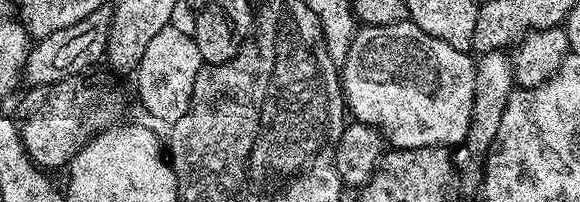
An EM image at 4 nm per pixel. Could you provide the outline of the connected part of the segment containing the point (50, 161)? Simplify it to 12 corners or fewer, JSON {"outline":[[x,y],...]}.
{"outline":[[77,76],[31,85],[18,131],[35,166],[65,167],[119,121]]}

